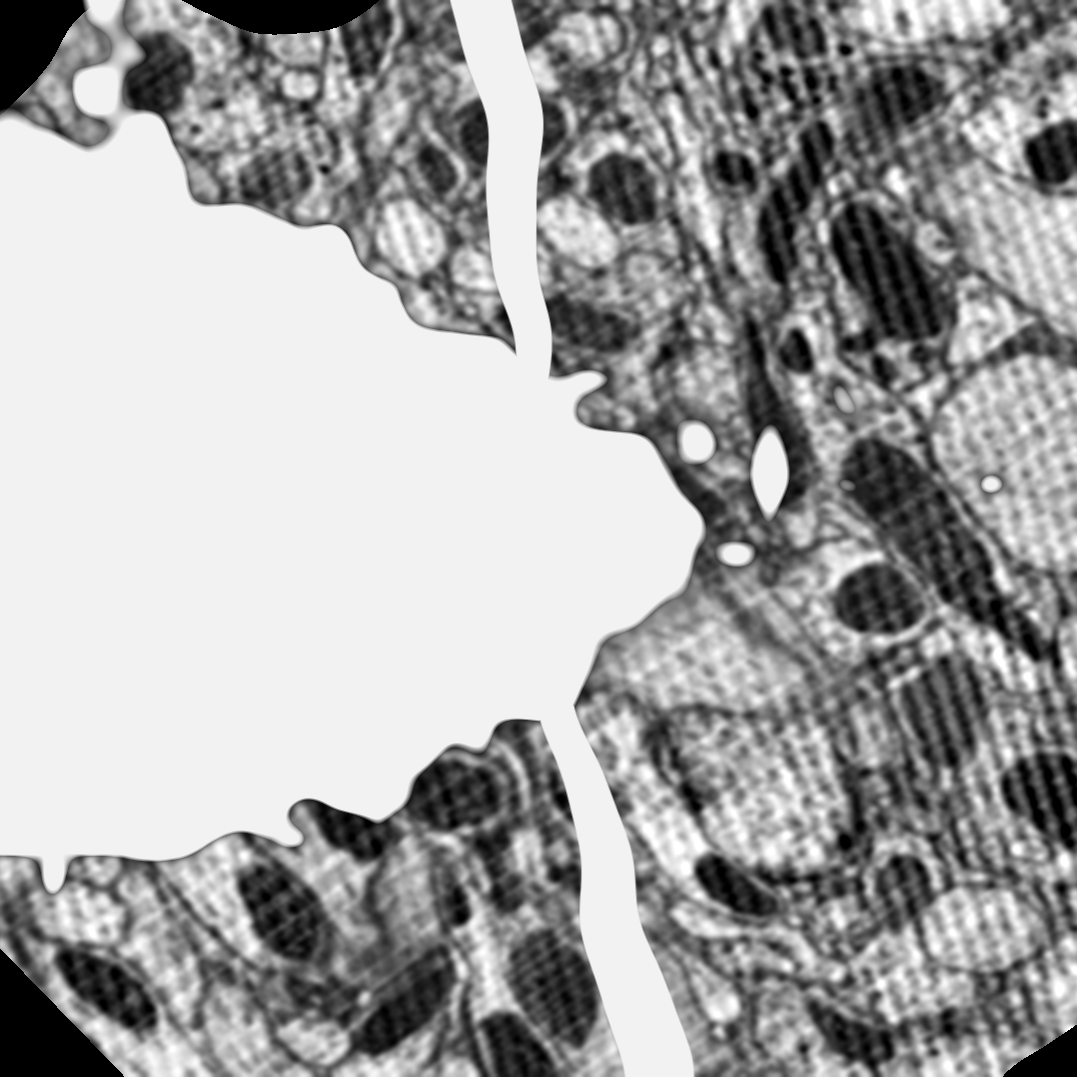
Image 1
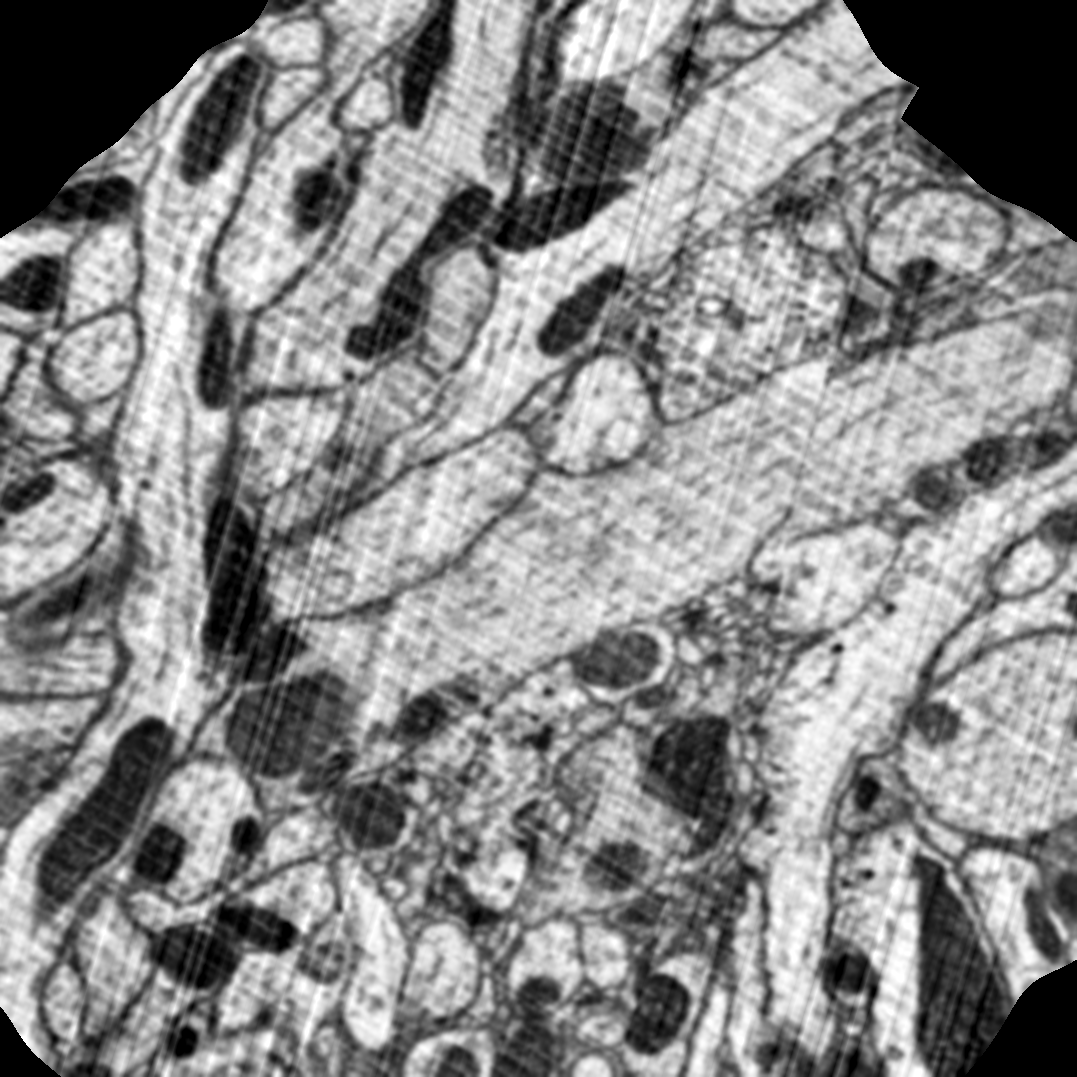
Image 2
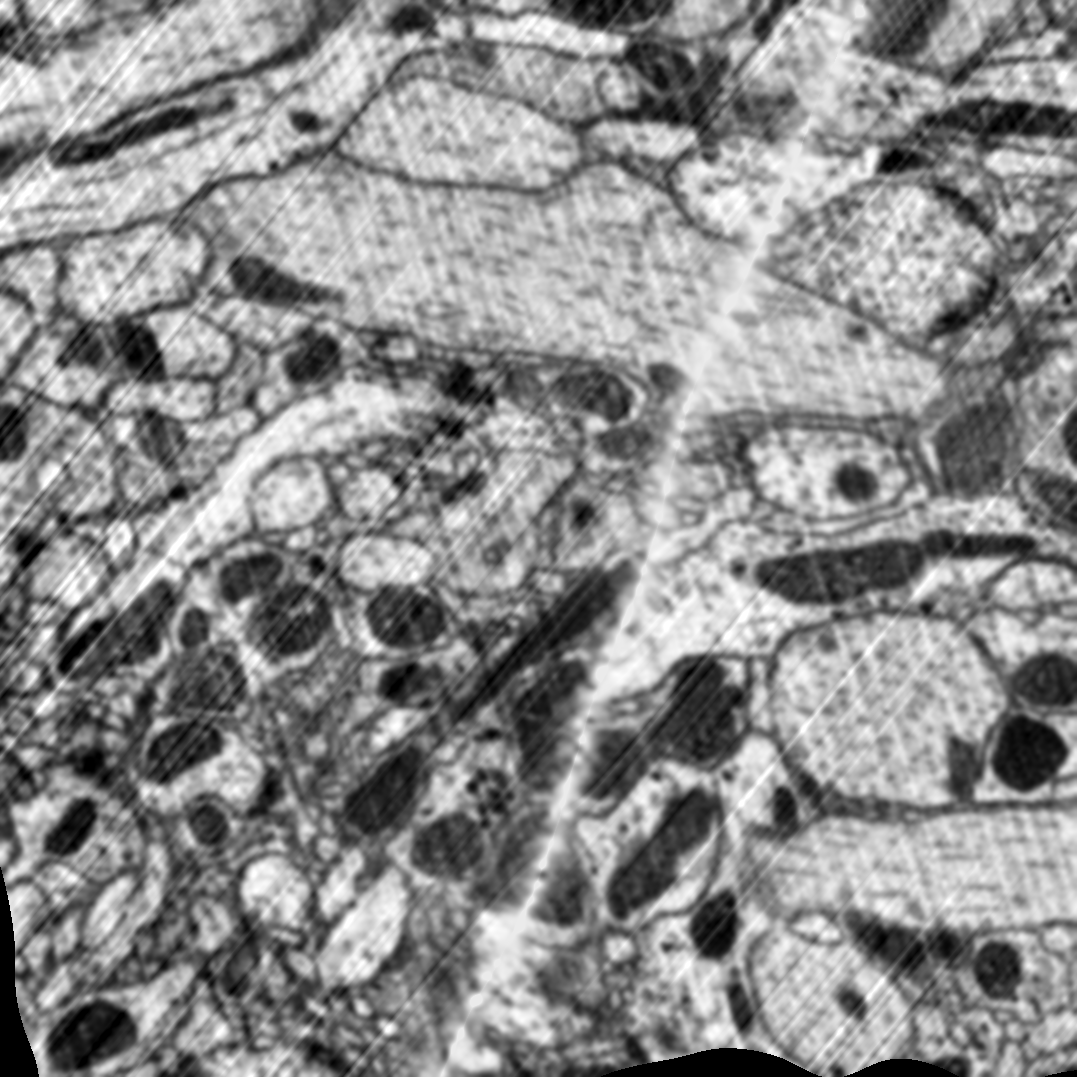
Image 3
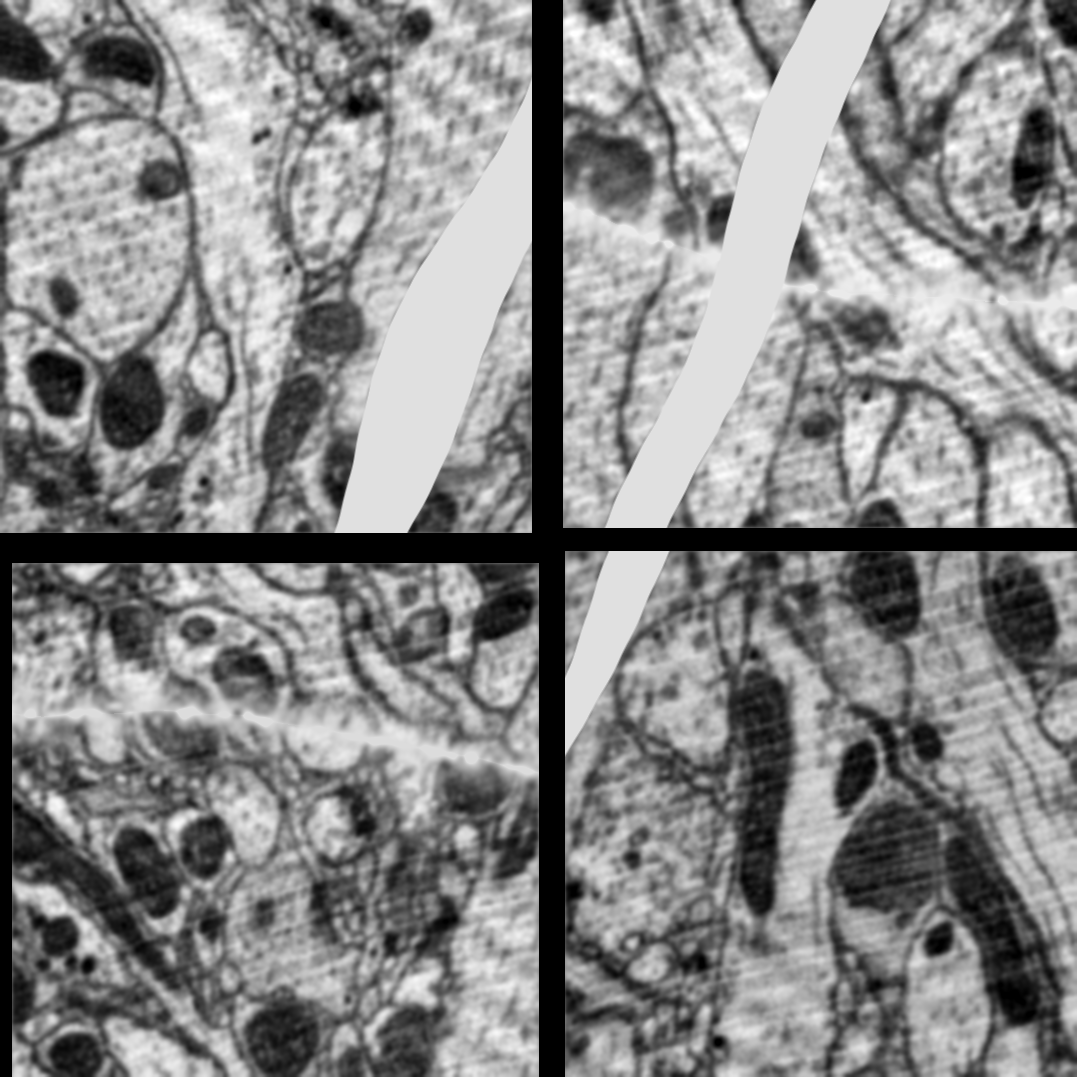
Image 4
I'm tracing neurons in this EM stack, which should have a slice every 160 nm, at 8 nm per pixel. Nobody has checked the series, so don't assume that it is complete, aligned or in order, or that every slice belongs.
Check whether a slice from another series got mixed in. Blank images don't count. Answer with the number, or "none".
none

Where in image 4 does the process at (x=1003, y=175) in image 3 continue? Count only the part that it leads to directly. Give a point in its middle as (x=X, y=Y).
(x=698, y=1034)

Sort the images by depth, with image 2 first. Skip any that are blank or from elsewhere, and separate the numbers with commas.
2, 4, 3, 1

